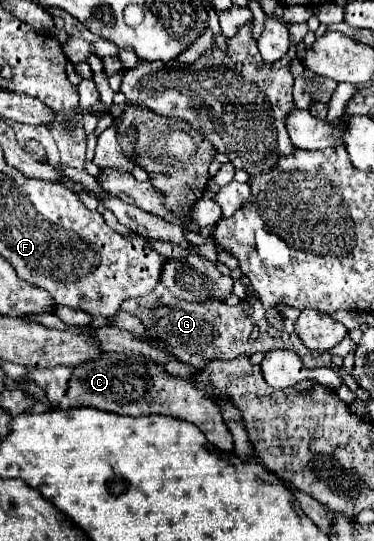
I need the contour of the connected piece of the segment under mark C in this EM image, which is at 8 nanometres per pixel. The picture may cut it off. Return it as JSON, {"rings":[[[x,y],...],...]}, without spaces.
{"rings":[[[101,353],[97,359],[81,363],[81,367],[73,367],[71,379],[67,383],[67,399],[71,407],[85,405],[117,415],[171,415],[185,419],[189,423],[195,423],[215,447],[229,453],[233,451],[233,439],[219,407],[193,383],[167,373],[159,363],[153,363],[151,357],[141,359],[141,355]]]}

